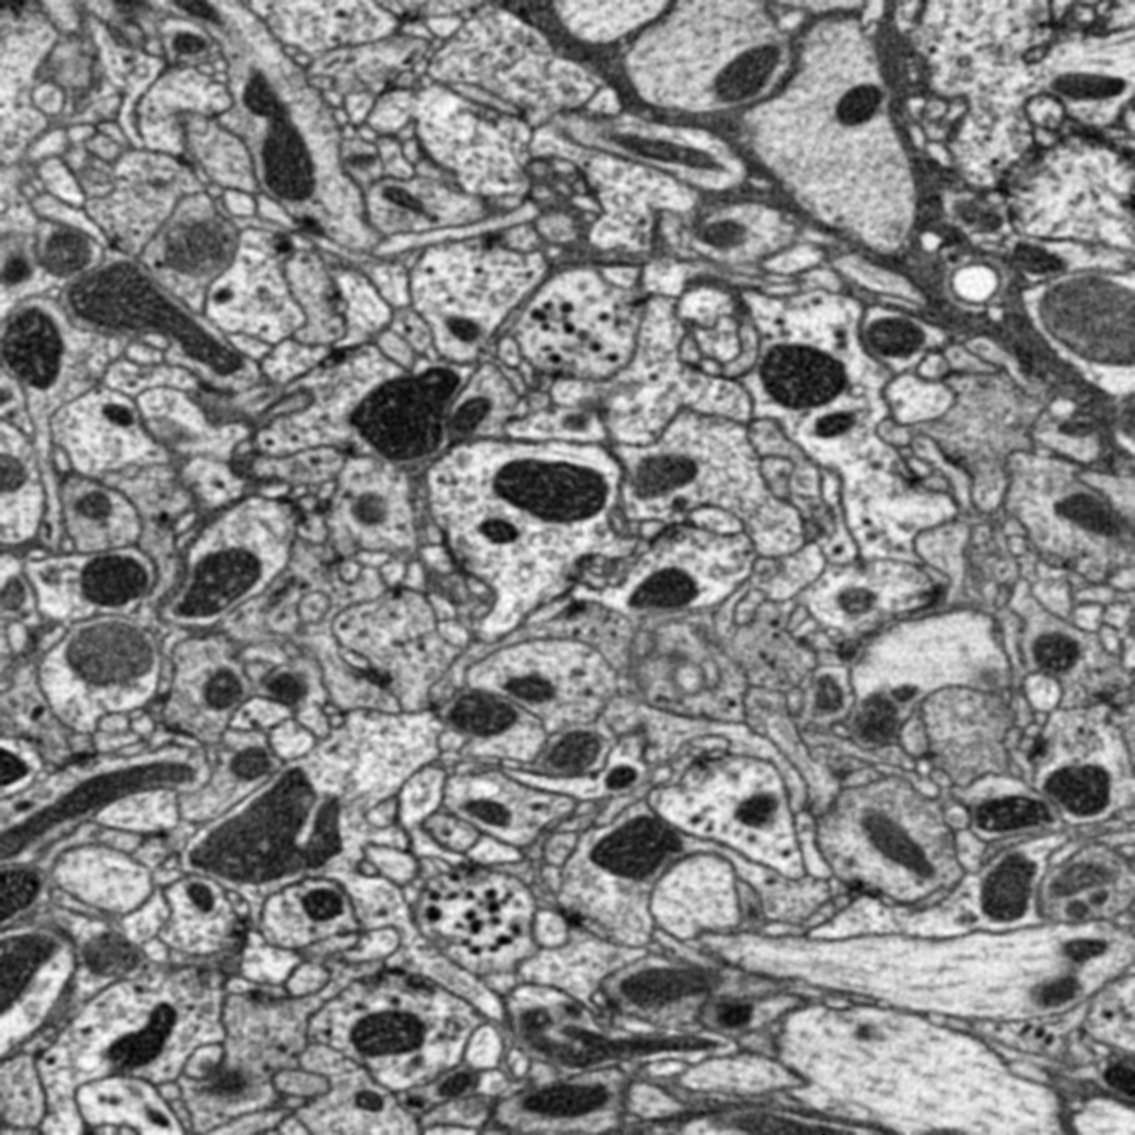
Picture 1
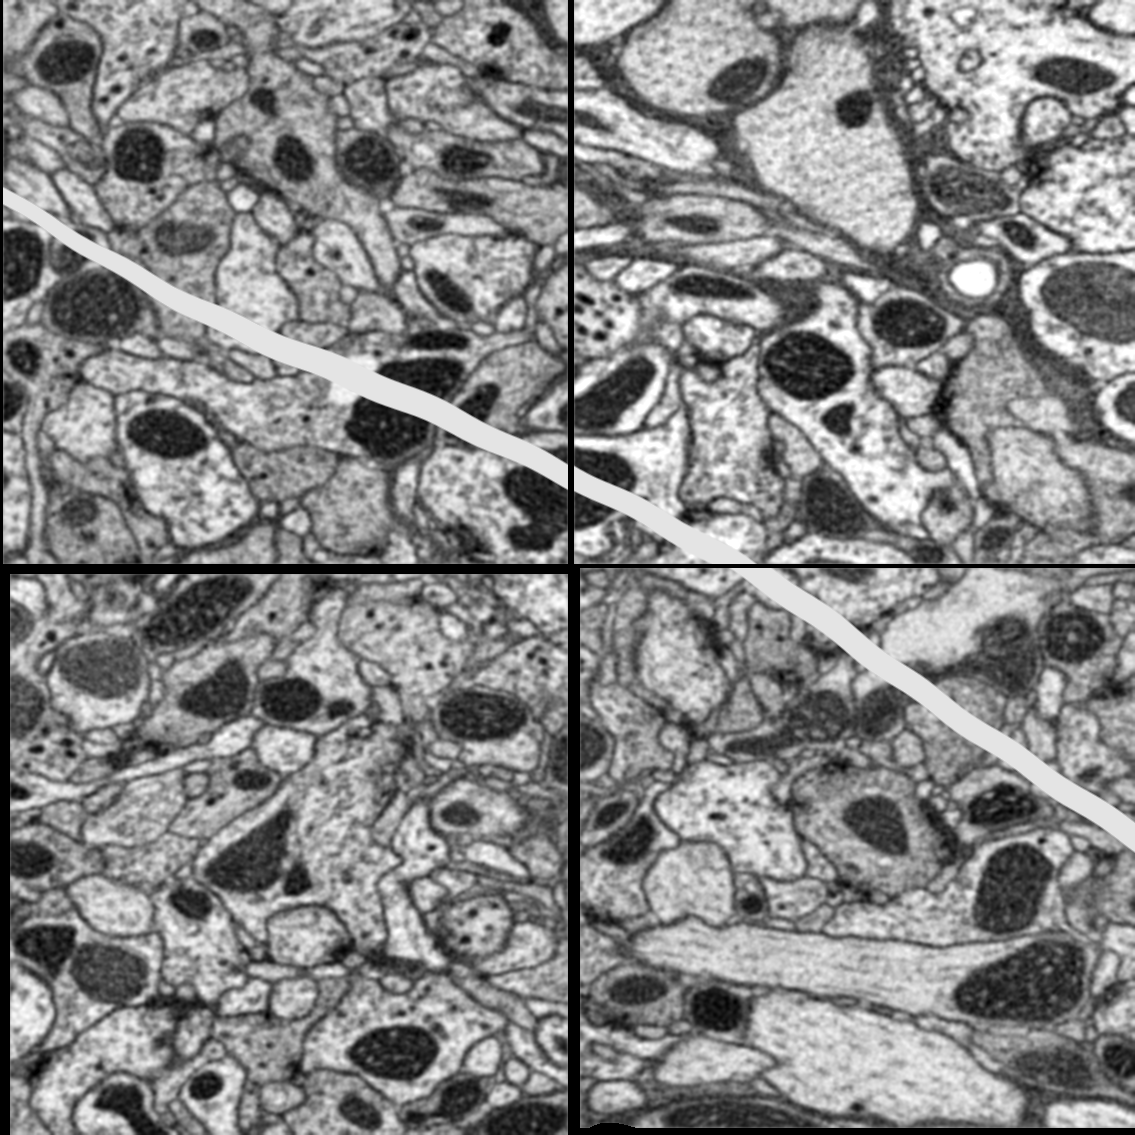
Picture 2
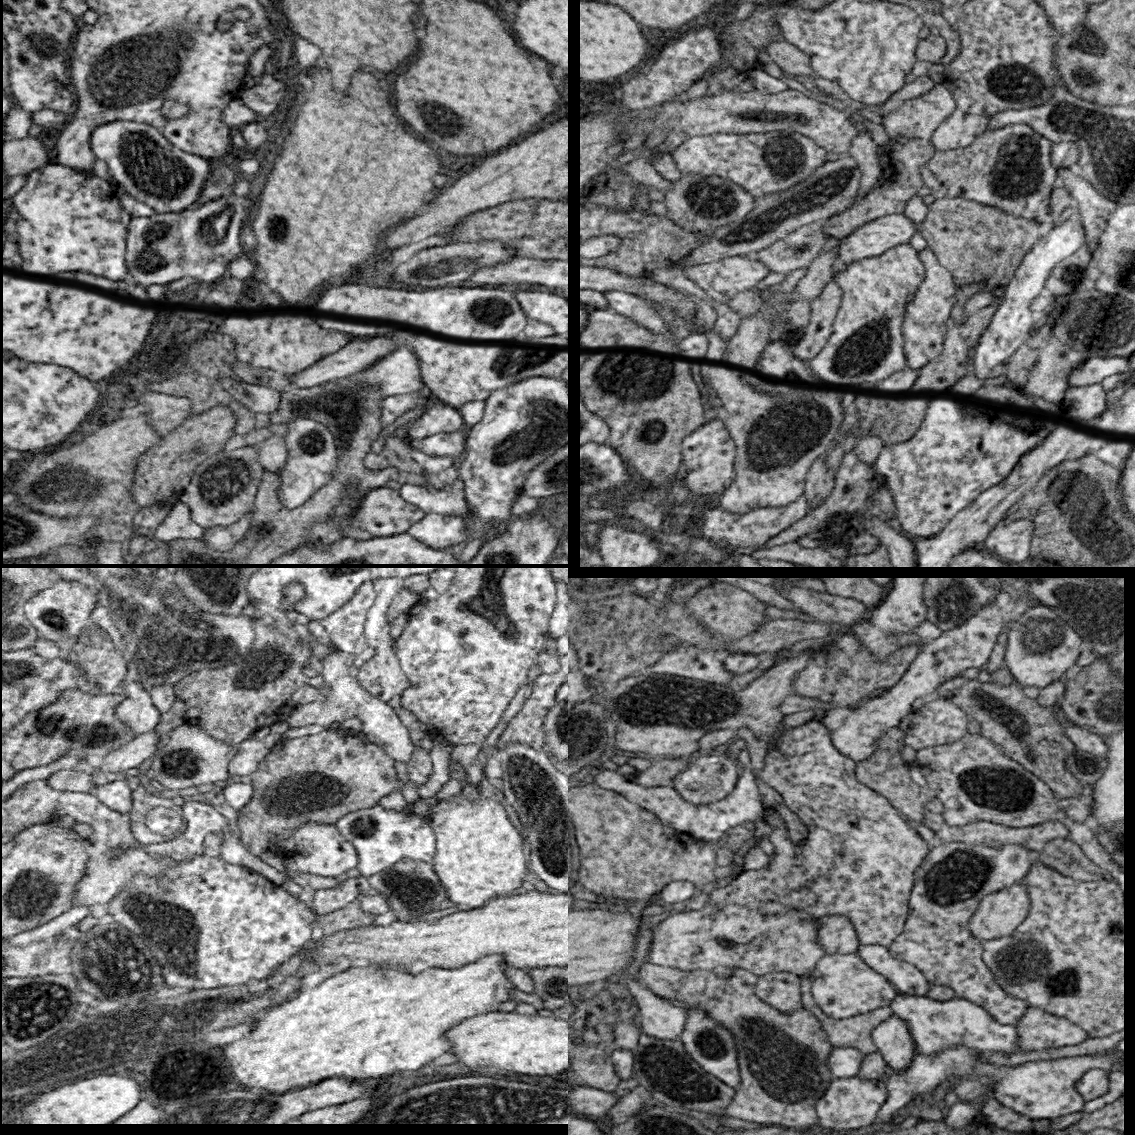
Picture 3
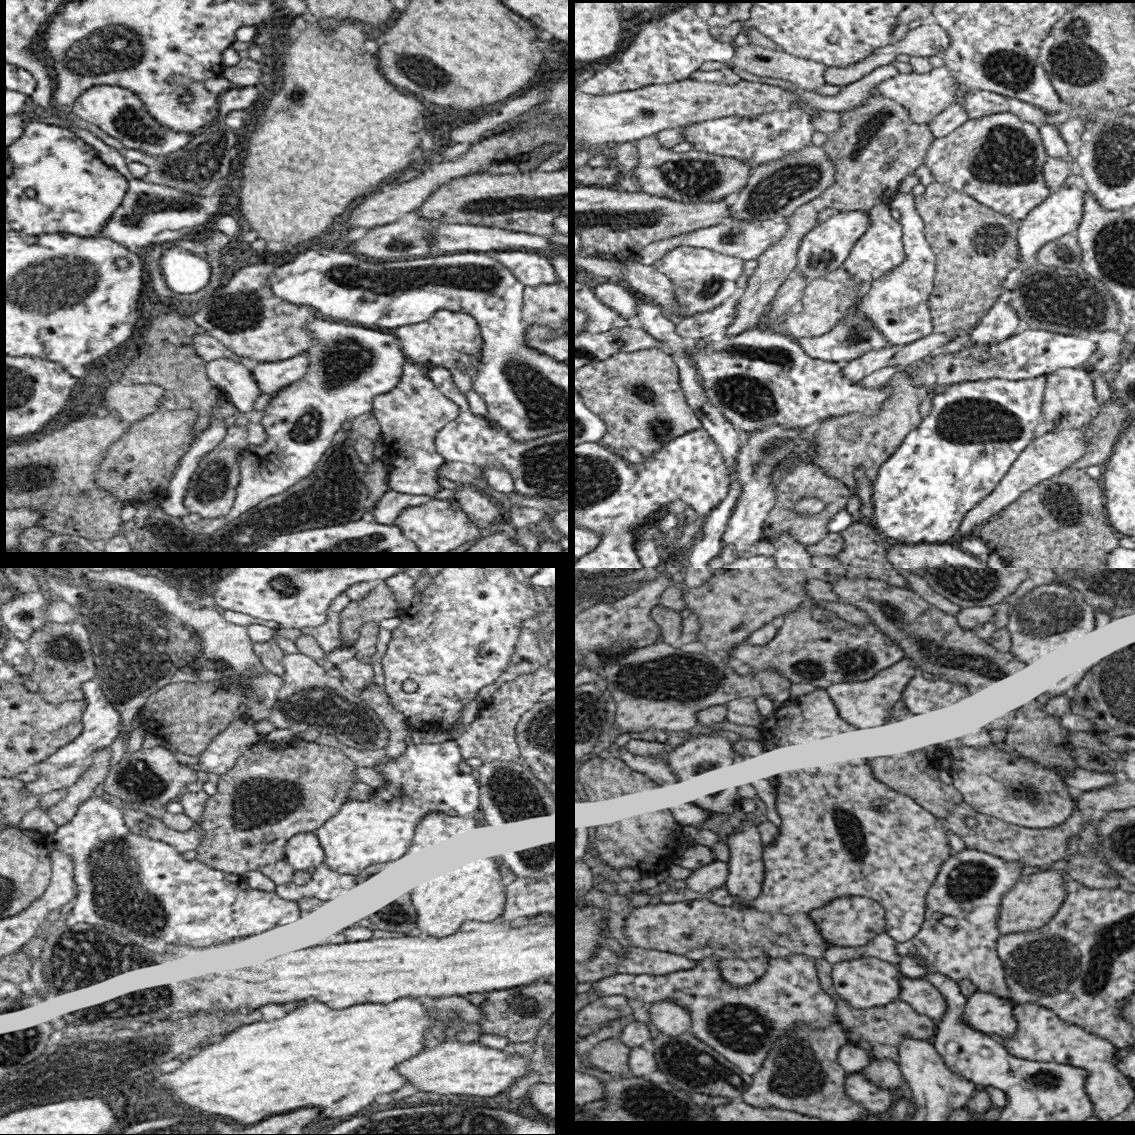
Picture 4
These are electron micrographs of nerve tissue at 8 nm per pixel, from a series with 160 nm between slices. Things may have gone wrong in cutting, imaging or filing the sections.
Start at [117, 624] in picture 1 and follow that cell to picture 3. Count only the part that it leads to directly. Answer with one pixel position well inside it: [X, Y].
[1039, 647]

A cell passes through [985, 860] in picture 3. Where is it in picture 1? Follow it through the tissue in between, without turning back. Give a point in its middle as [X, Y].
[202, 921]

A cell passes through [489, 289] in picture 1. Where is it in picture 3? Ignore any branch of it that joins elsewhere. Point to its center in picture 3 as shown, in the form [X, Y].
[720, 281]

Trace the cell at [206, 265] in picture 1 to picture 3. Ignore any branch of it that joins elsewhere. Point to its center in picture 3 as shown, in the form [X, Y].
[981, 247]

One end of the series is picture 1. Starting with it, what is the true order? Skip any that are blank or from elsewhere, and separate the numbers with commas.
1, 2, 4, 3

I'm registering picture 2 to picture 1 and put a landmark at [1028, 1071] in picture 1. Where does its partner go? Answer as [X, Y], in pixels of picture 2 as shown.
[1034, 1075]

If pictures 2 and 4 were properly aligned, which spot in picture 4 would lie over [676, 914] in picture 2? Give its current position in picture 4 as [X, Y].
[459, 927]

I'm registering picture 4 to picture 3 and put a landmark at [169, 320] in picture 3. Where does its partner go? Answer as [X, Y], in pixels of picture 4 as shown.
[165, 313]

